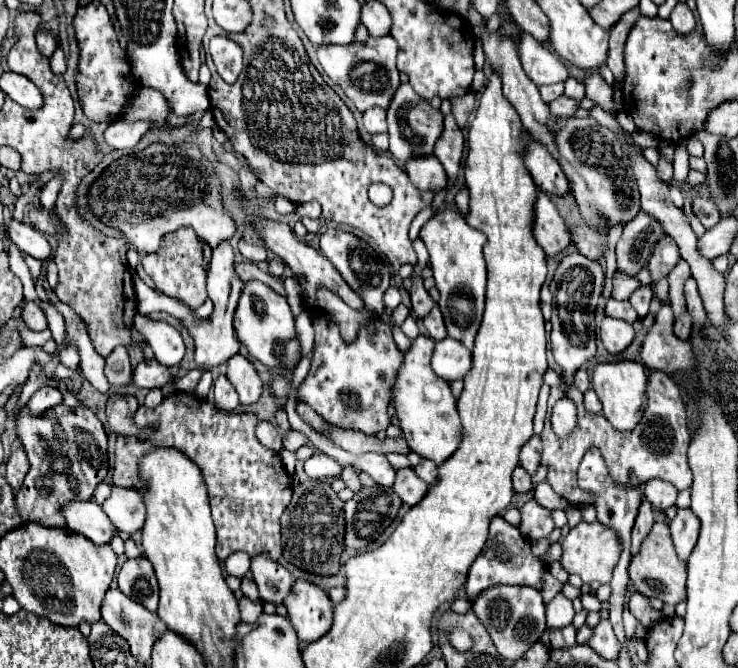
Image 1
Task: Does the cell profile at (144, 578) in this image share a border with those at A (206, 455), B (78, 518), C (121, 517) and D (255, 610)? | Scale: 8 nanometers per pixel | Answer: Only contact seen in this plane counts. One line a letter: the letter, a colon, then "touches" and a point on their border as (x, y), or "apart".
A: apart
B: apart
C: apart
D: apart

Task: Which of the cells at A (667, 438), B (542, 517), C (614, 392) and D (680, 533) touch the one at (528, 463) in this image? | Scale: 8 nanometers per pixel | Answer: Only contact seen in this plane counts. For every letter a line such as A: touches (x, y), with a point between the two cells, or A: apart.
A: touches (542, 449)
B: apart
C: apart
D: apart

